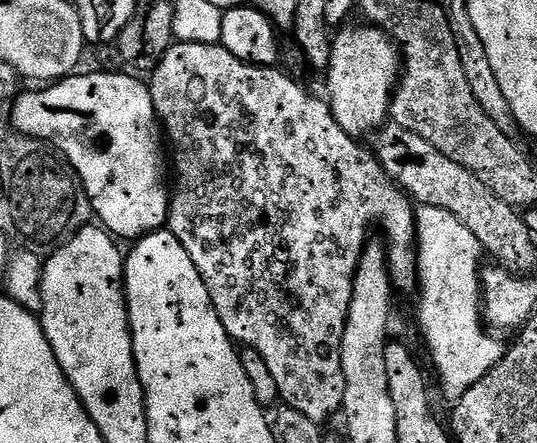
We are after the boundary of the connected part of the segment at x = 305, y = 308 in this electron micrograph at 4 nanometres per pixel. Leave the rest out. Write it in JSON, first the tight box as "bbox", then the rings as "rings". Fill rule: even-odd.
{"bbox":[148,42,419,424],"rings":[[[177,42],[163,56],[163,60],[151,72],[153,82],[148,83],[149,95],[153,97],[153,108],[157,112],[160,125],[163,127],[164,137],[173,145],[173,162],[171,158],[171,170],[177,173],[177,179],[172,179],[171,182],[171,197],[169,199],[169,221],[167,229],[176,236],[179,244],[183,244],[183,248],[187,248],[187,256],[191,256],[191,260],[195,264],[195,268],[199,268],[199,276],[203,276],[203,284],[207,284],[207,292],[211,296],[211,300],[215,304],[215,312],[219,316],[219,320],[223,324],[223,328],[229,333],[230,338],[234,343],[240,344],[242,347],[257,350],[259,356],[263,356],[263,360],[267,360],[267,369],[270,370],[271,376],[275,376],[275,384],[279,384],[279,399],[284,405],[295,408],[295,412],[303,412],[303,416],[307,416],[310,420],[315,420],[322,424],[328,423],[327,420],[333,413],[342,409],[345,400],[345,377],[341,371],[341,337],[345,331],[347,324],[347,312],[351,308],[351,296],[353,295],[353,281],[355,280],[355,272],[357,265],[361,259],[361,253],[365,247],[367,239],[370,237],[369,225],[372,222],[377,222],[381,218],[381,226],[385,229],[384,237],[387,239],[387,249],[389,252],[389,260],[391,263],[391,273],[393,275],[393,285],[398,291],[409,290],[418,285],[417,270],[419,263],[417,261],[417,216],[415,213],[414,203],[411,201],[405,191],[400,190],[392,180],[387,176],[387,172],[381,167],[377,161],[377,155],[372,149],[361,150],[362,143],[358,139],[350,138],[347,132],[343,132],[343,128],[339,128],[339,124],[335,120],[335,116],[329,110],[328,101],[324,97],[316,98],[313,94],[308,94],[299,83],[293,78],[288,78],[281,71],[281,68],[270,68],[267,66],[253,66],[250,62],[239,60],[235,56],[231,56],[231,52],[227,52],[227,48],[223,48],[220,44],[212,46],[211,44],[187,44],[186,42]]]}

